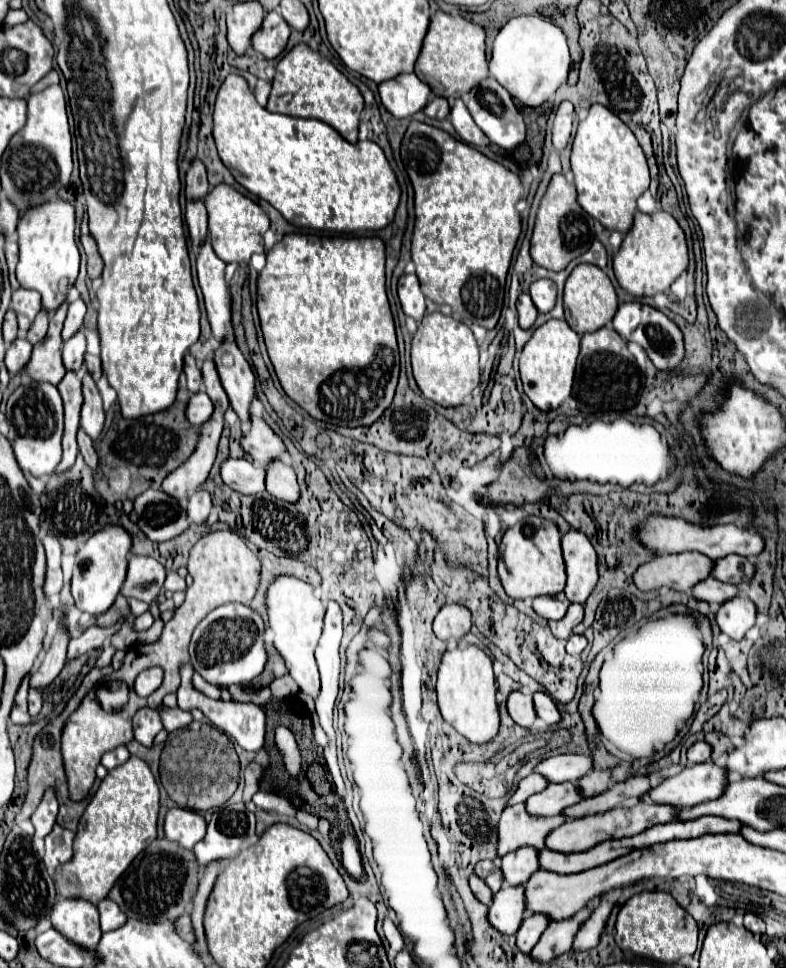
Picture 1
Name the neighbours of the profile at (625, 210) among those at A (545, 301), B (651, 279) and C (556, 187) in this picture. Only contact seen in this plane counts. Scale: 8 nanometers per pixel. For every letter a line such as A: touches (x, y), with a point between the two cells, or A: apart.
A: apart
B: touches (632, 222)
C: touches (579, 203)

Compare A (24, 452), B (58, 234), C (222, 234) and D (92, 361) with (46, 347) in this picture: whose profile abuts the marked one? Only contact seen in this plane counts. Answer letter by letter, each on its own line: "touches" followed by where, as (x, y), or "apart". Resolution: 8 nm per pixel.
A: touches (39, 381)
B: touches (58, 308)
C: apart
D: apart

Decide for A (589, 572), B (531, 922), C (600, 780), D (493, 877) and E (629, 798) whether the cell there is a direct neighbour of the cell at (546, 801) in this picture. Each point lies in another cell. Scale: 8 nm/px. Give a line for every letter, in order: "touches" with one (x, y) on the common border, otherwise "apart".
A: apart
B: apart
C: touches (577, 791)
D: apart
E: touches (570, 805)

